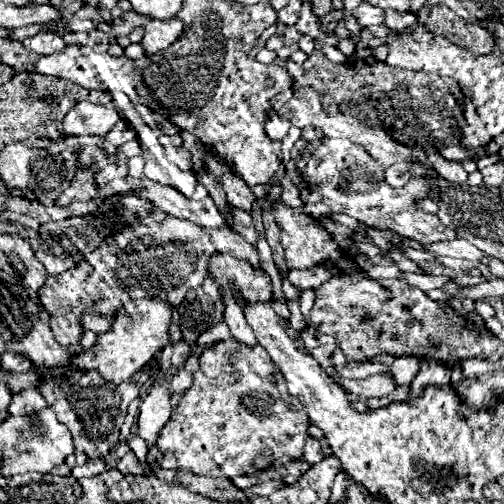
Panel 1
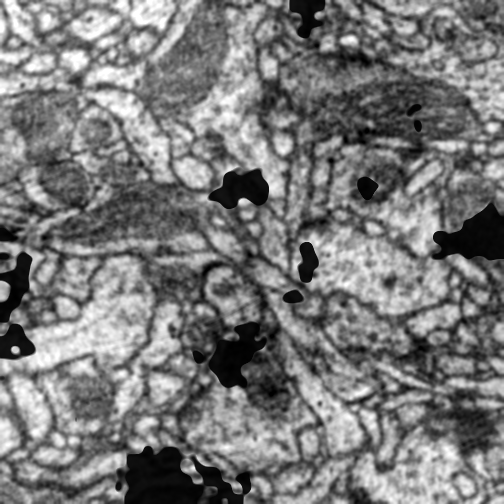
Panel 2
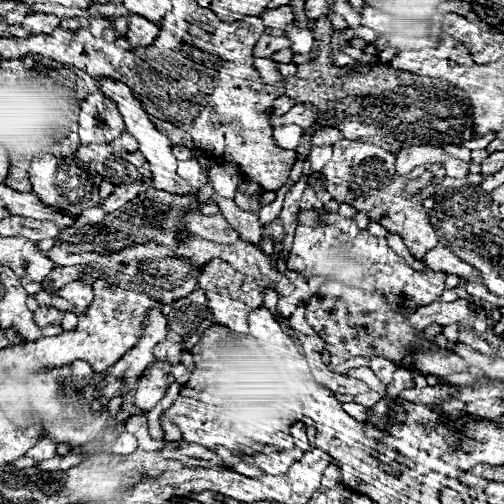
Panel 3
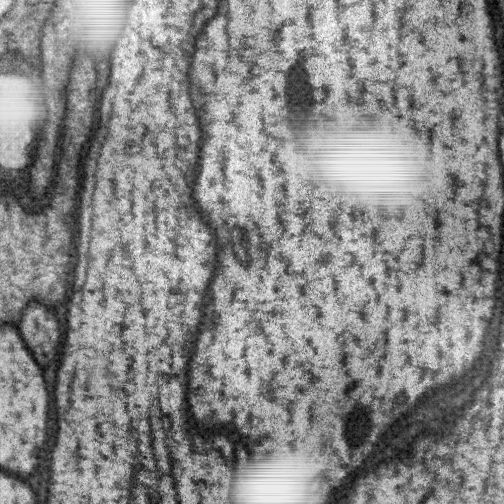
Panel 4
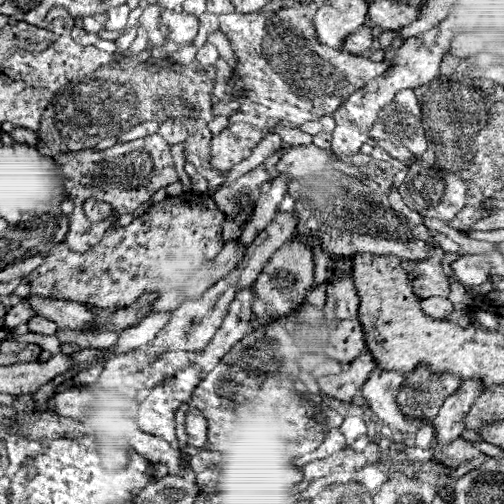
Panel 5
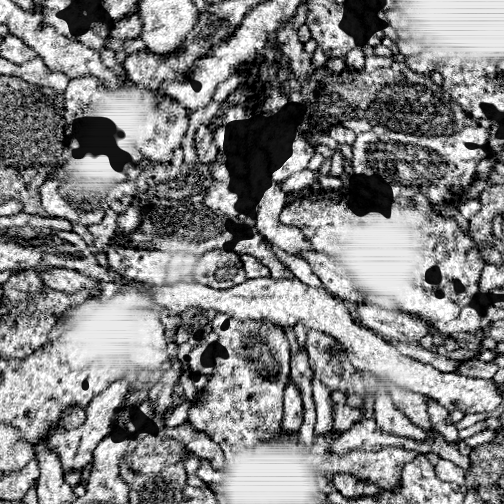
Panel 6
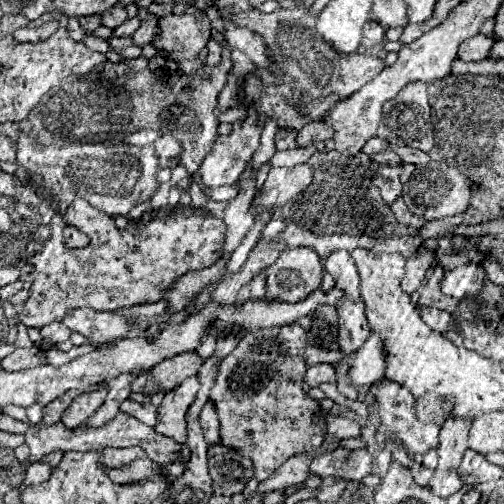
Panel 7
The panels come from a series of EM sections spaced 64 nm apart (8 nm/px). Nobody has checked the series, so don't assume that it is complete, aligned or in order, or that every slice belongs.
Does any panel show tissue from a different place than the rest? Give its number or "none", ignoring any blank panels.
4

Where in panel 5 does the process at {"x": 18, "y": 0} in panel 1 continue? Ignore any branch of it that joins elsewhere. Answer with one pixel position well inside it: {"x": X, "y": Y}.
{"x": 432, "y": 12}

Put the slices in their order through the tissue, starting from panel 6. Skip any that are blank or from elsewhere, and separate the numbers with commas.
6, 7, 5, 2, 3, 1

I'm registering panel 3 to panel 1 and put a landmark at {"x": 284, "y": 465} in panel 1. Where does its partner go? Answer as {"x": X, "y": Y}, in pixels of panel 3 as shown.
{"x": 280, "y": 453}

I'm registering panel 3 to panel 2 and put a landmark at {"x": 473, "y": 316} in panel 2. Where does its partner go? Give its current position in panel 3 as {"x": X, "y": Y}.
{"x": 473, "y": 314}

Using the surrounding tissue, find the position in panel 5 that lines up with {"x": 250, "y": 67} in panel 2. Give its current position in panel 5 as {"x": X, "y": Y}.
{"x": 238, "y": 69}

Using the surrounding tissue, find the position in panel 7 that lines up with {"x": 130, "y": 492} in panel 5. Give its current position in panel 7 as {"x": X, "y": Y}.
{"x": 143, "y": 499}

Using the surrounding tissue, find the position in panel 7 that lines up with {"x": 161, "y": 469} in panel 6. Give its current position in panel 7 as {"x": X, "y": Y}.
{"x": 347, "y": 476}

